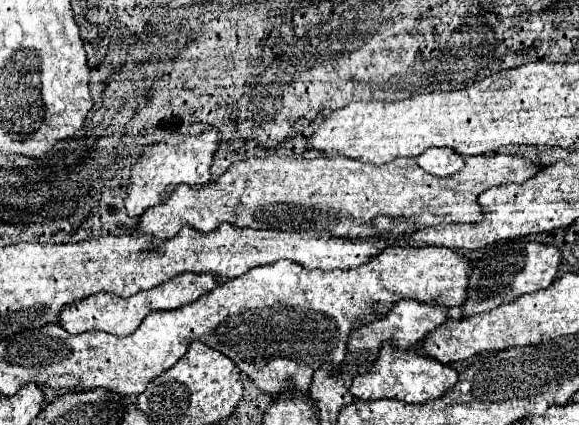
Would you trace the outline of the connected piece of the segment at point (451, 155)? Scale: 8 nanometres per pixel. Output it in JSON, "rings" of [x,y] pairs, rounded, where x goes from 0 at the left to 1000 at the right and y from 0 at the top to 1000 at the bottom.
{"rings":[[[744,346],[734,360],[727,360],[720,369],[720,384],[727,398],[734,398],[741,412],[751,416],[775,416],[796,402],[803,388],[800,369],[782,351],[755,351],[755,346]]]}

